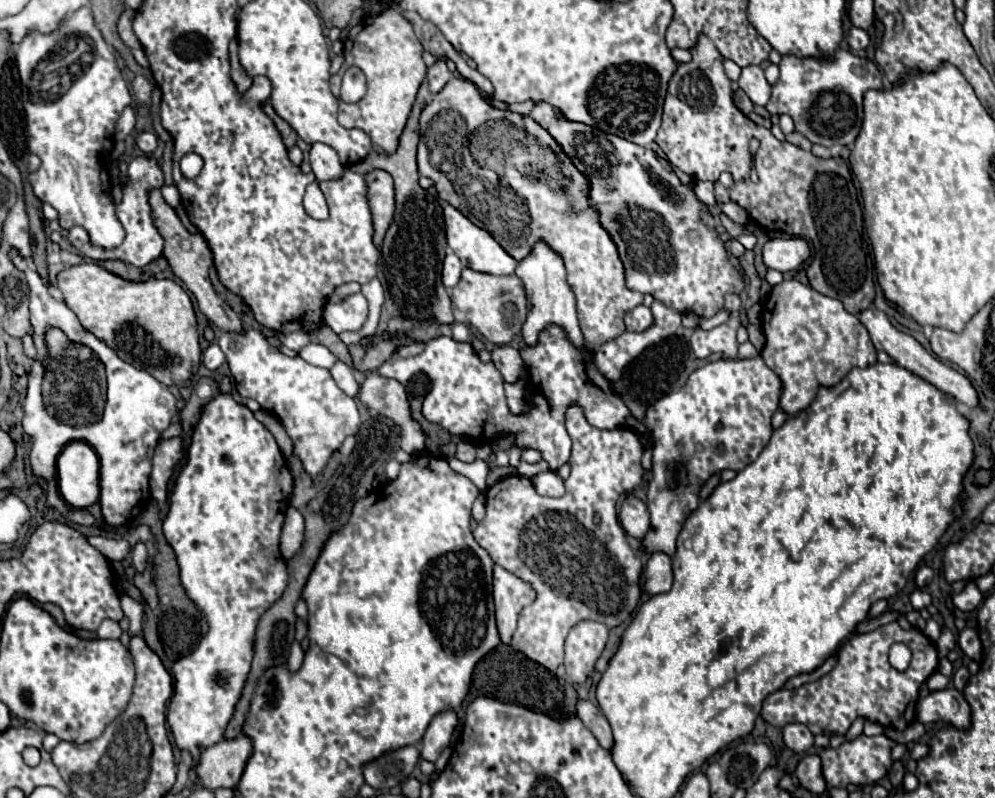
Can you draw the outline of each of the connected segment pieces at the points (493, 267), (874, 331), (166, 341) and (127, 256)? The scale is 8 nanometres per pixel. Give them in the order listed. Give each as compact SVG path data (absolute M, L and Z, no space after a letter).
M450 204L444 206L444 222L446 222L448 246L454 250L454 254L462 260L464 266L468 266L472 270L478 270L478 272L486 272L486 274L496 274L496 276L514 274L518 262L510 254L506 254L506 250L502 250L500 242L492 234L488 234L486 230L474 226L462 212L458 212Z
M876 308L864 310L864 312L860 314L860 322L862 322L862 324L866 326L866 330L870 332L876 350L884 350L888 356L894 358L894 362L896 362L898 366L902 366L902 368L910 370L912 374L924 378L926 382L930 382L930 384L936 386L938 390L942 390L942 392L946 392L946 394L952 394L954 398L958 398L960 402L964 402L964 404L970 406L970 408L974 408L974 406L978 404L978 398L976 398L978 394L976 394L976 390L972 388L970 380L968 380L964 374L956 372L954 368L946 366L944 362L936 360L936 358L934 358L932 354L928 354L928 352L922 348L922 344L920 344L918 340L914 340L912 336L908 336L908 334L896 330L896 328L890 324L890 320L888 320L888 316L886 316L884 312L880 312L880 310L876 310Z
M82 262L78 266L70 266L58 274L58 288L64 294L66 306L78 316L80 324L104 340L124 362L132 364L138 370L146 370L156 380L166 386L182 386L186 380L194 376L200 366L200 336L196 326L196 314L190 296L178 286L174 280L158 280L148 278L144 282L130 282L112 272L108 272L98 262Z
M134 158L128 166L128 184L124 186L124 198L122 202L116 206L116 214L118 214L118 220L122 222L124 230L126 230L126 238L124 242L116 248L116 250L104 250L104 248L98 248L98 246L92 246L90 240L88 240L88 234L80 228L80 226L74 226L70 232L68 232L68 240L74 248L80 250L82 256L86 258L92 258L92 260L122 260L122 262L128 262L128 264L134 264L138 268L144 268L146 264L150 264L154 258L158 258L162 254L162 248L164 248L164 240L162 236L158 234L154 222L152 222L152 216L150 216L150 204L148 204L148 192L152 188L160 188L164 184L164 178L162 178L162 170L158 166L156 160L152 158Z

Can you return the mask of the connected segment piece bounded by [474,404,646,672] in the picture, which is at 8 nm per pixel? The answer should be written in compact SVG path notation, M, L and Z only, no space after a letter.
M572 404L566 410L566 430L572 438L572 472L568 476L566 494L562 498L540 496L530 478L526 476L506 476L498 480L486 492L486 516L474 528L474 540L490 554L490 558L516 574L518 578L530 582L536 590L534 604L526 606L518 616L518 628L512 638L512 648L526 654L530 660L542 664L546 670L556 672L564 658L564 640L568 630L580 620L598 620L608 624L608 628L626 622L636 606L640 604L640 574L642 562L630 548L626 534L618 522L616 504L626 492L634 492L644 482L642 452L644 446L632 428L598 430L588 424L582 406Z

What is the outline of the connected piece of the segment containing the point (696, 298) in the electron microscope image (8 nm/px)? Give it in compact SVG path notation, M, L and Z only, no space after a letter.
M540 102L532 108L530 114L564 150L572 164L588 178L590 182L590 206L598 214L602 228L614 238L618 254L626 270L626 286L630 290L652 294L654 300L674 306L680 314L694 312L698 316L714 316L724 306L726 294L740 294L746 286L744 276L728 258L724 242L718 238L718 232L710 226L710 212L702 204L694 190L678 180L668 160L662 160L654 150L632 144L624 138L604 134L598 128L590 128L580 122L566 120L556 108L546 102Z

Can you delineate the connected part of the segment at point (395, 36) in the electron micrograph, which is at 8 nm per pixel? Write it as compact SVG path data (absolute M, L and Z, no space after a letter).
M386 10L378 16L364 18L356 28L350 30L348 40L344 42L344 64L338 74L330 80L330 90L338 98L340 80L344 70L358 66L368 80L366 96L356 104L338 102L338 122L344 128L362 128L376 146L384 152L394 152L398 138L406 126L408 114L416 100L420 82L426 76L426 64L422 60L422 44L418 42L410 22L398 10Z

